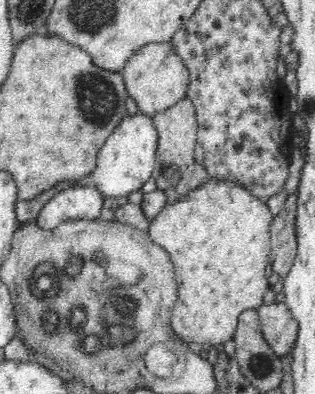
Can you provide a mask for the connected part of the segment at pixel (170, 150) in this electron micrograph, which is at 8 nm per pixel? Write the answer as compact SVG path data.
M186 94L178 102L174 102L172 106L156 111L153 117L159 130L159 145L155 166L150 177L155 180L156 188L164 191L176 186L179 178L187 170L189 163L195 159L197 112L192 99Z

